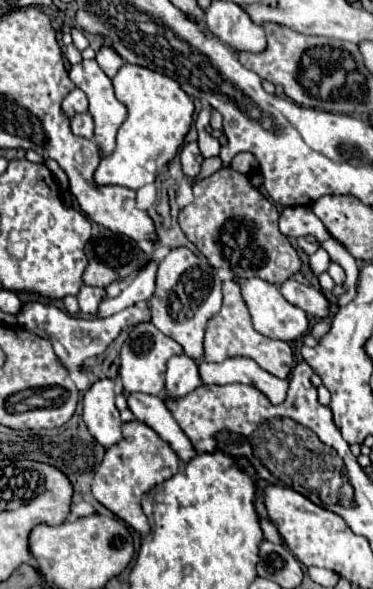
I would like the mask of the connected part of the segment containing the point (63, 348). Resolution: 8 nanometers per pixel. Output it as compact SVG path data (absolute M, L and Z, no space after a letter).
M33 302L33 304L23 306L17 320L25 330L49 340L53 344L53 350L55 350L55 356L59 358L59 362L71 372L71 370L81 370L89 358L103 354L107 350L107 346L119 336L123 326L135 326L141 322L149 322L151 316L149 316L147 308L131 306L109 318L79 318L79 316L71 316L71 314L55 308L53 304Z

